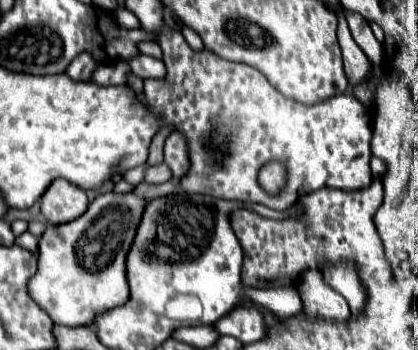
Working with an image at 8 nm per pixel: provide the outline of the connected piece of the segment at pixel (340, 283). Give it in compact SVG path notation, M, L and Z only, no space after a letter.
M348 260L340 262L340 266L330 266L326 270L322 270L322 276L324 276L324 282L336 290L338 294L342 294L350 306L350 312L354 316L362 314L364 312L364 304L366 304L366 288L356 272L356 266Z

